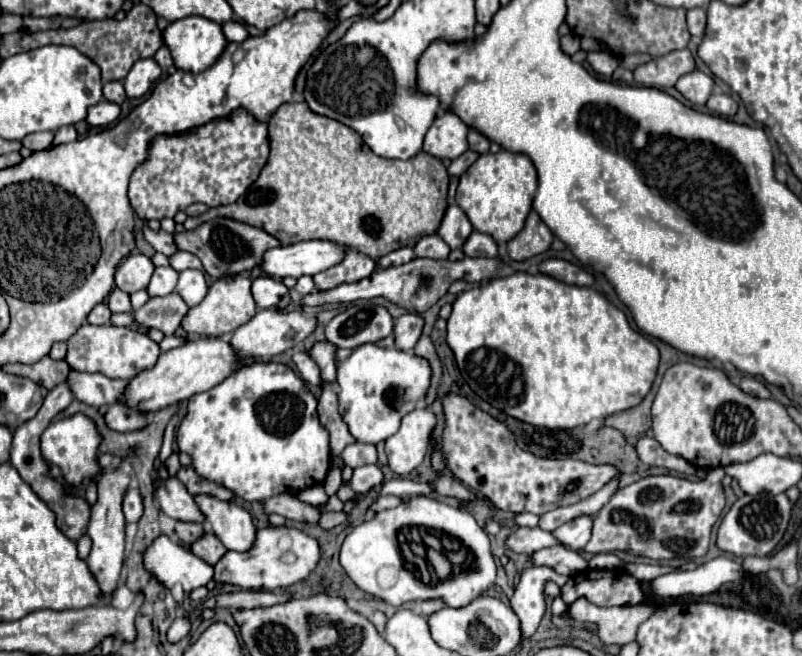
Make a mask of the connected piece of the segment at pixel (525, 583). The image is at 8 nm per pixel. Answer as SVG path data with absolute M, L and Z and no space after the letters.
M529 567L521 573L521 581L515 589L515 595L509 599L511 609L521 621L521 639L531 639L537 631L539 621L545 613L545 599L543 599L543 583L553 579L555 583L563 585L567 581L565 575L553 573L549 567Z

